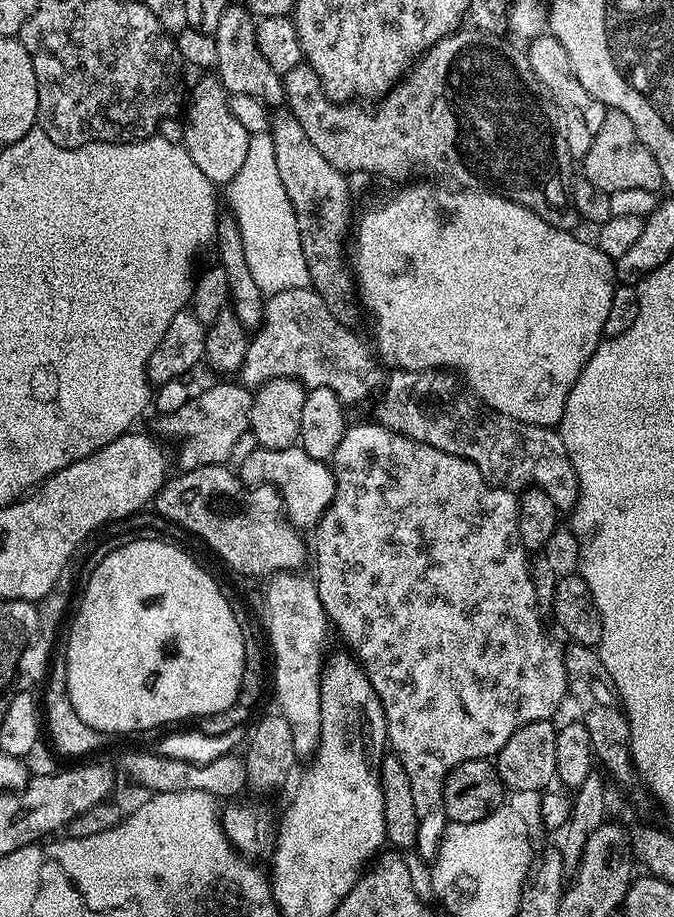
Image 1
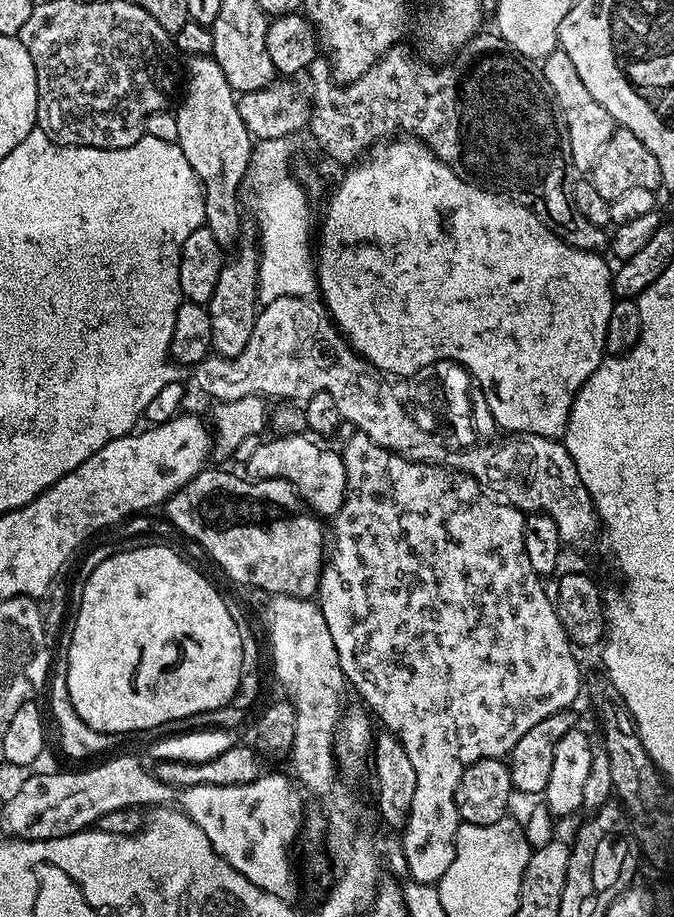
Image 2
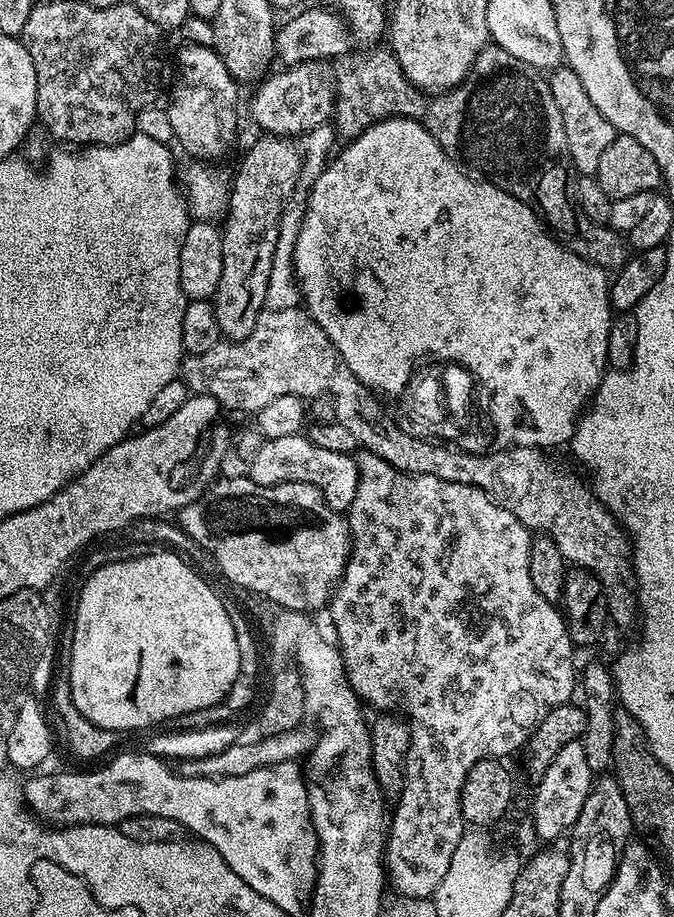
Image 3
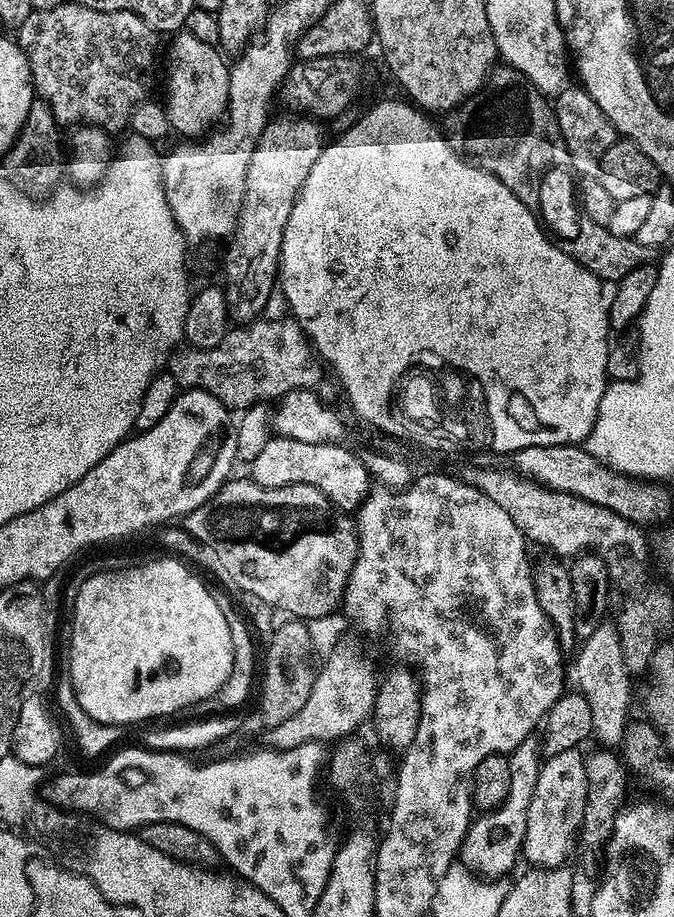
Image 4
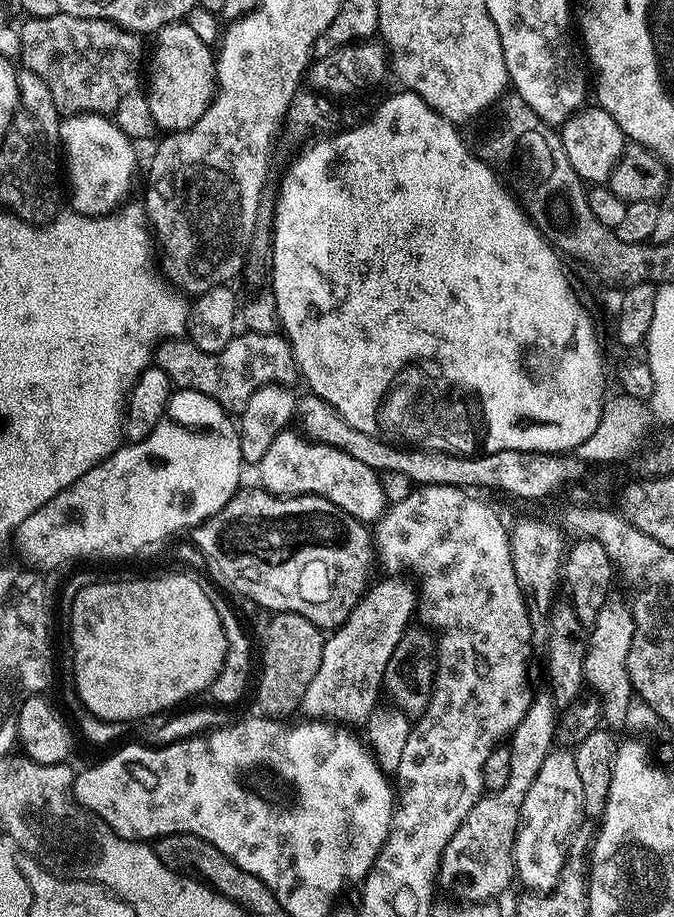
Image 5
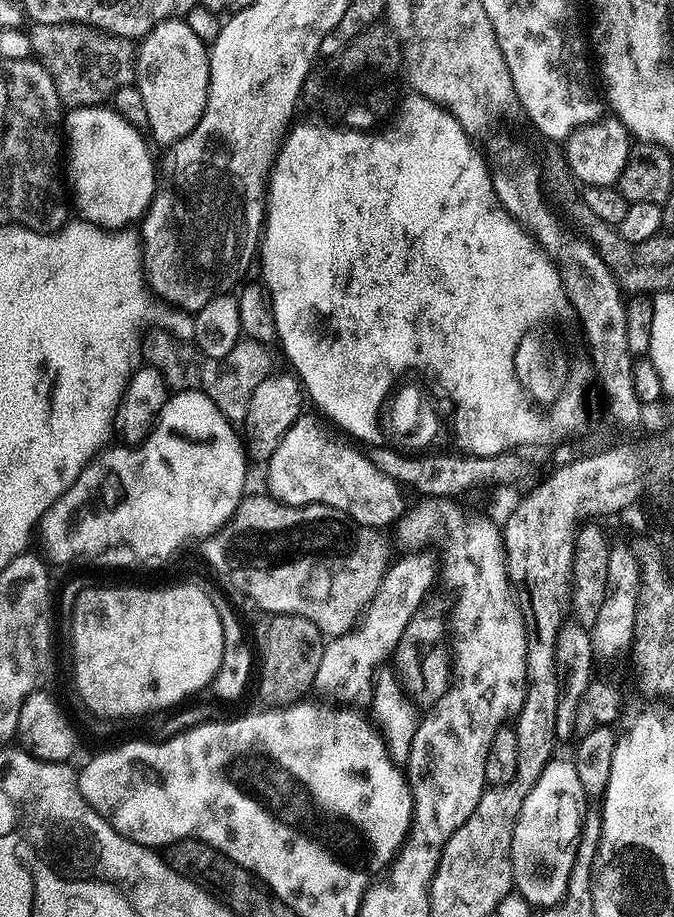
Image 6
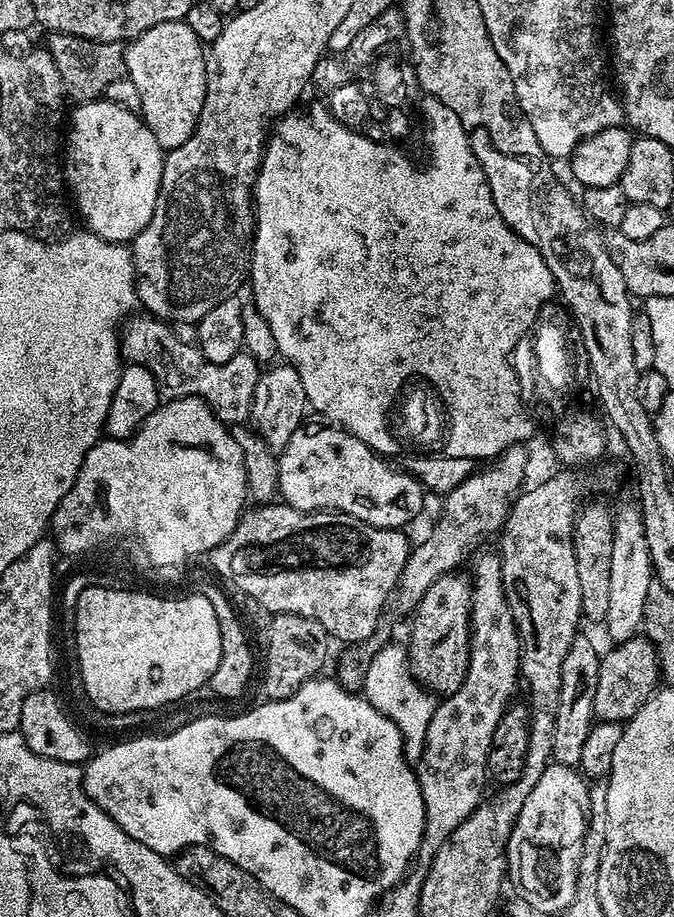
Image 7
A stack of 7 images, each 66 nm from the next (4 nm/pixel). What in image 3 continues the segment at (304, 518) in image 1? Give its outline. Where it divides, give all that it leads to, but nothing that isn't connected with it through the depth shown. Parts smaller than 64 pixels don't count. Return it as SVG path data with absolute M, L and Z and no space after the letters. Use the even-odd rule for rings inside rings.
M304 434L283 436L273 440L265 439L258 454L247 465L248 479L262 486L282 484L285 480L297 480L313 484L335 512L347 513L350 502L354 500L354 490L358 486L356 461L344 452L335 452L332 448L323 448L312 440L307 440Z

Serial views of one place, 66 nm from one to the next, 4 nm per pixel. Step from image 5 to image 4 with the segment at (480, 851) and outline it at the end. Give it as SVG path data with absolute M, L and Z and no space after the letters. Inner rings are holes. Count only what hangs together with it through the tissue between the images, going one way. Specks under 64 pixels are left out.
M535 735L527 736L513 752L507 753L510 766L510 794L494 810L477 815L468 826L464 842L458 853L459 863L469 872L481 878L504 878L521 859L526 838L526 814L530 814L530 798L534 798L534 786L538 786L538 774L542 763L542 744Z

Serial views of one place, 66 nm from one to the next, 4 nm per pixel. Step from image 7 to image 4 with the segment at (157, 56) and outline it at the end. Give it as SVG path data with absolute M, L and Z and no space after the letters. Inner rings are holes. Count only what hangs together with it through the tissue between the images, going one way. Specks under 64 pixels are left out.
M186 30L177 33L171 40L164 107L175 133L196 138L209 131L227 113L230 66L226 60L224 62L225 57L215 45L199 41Z

